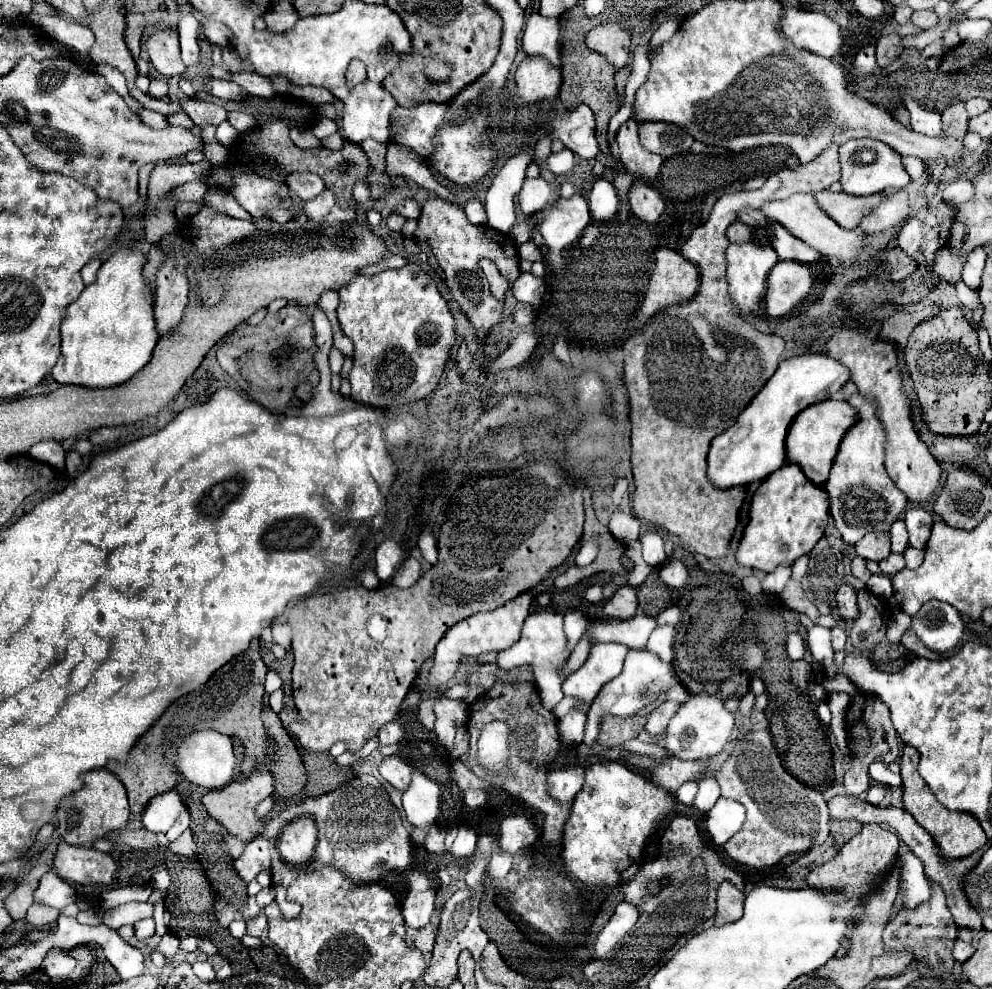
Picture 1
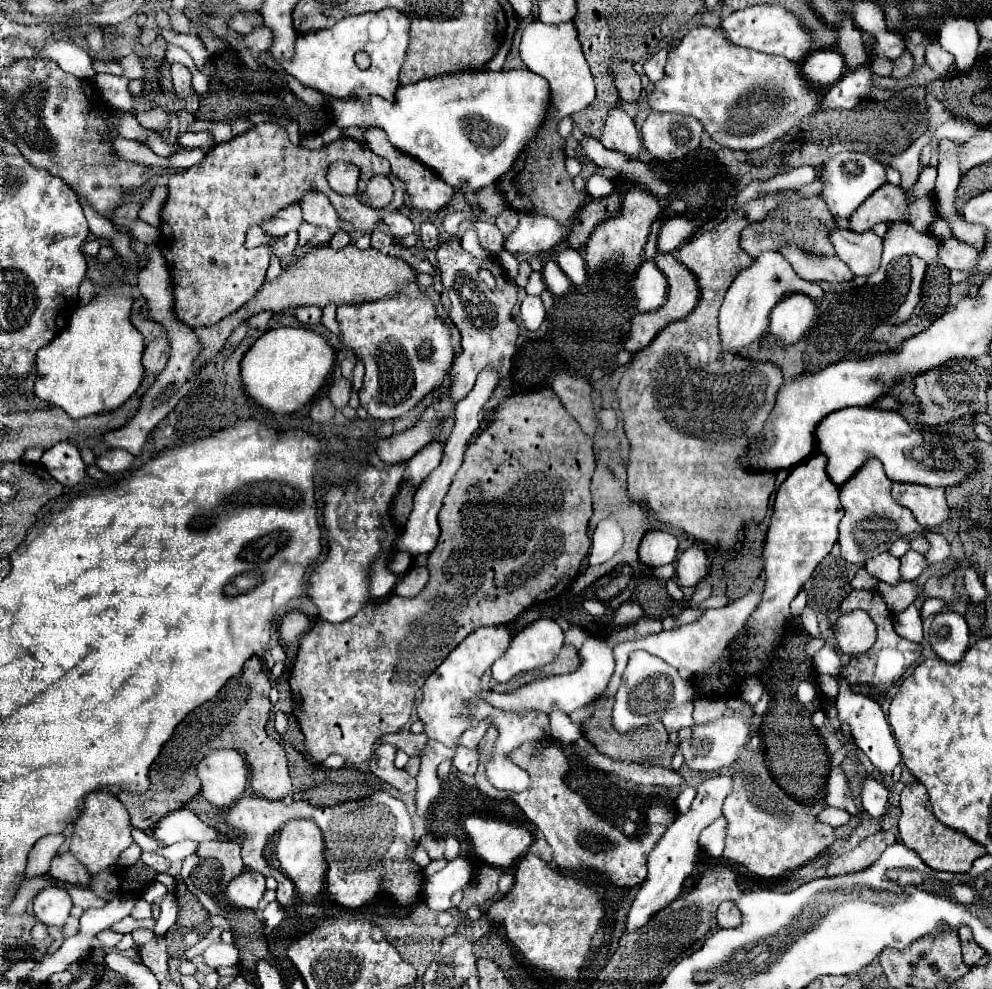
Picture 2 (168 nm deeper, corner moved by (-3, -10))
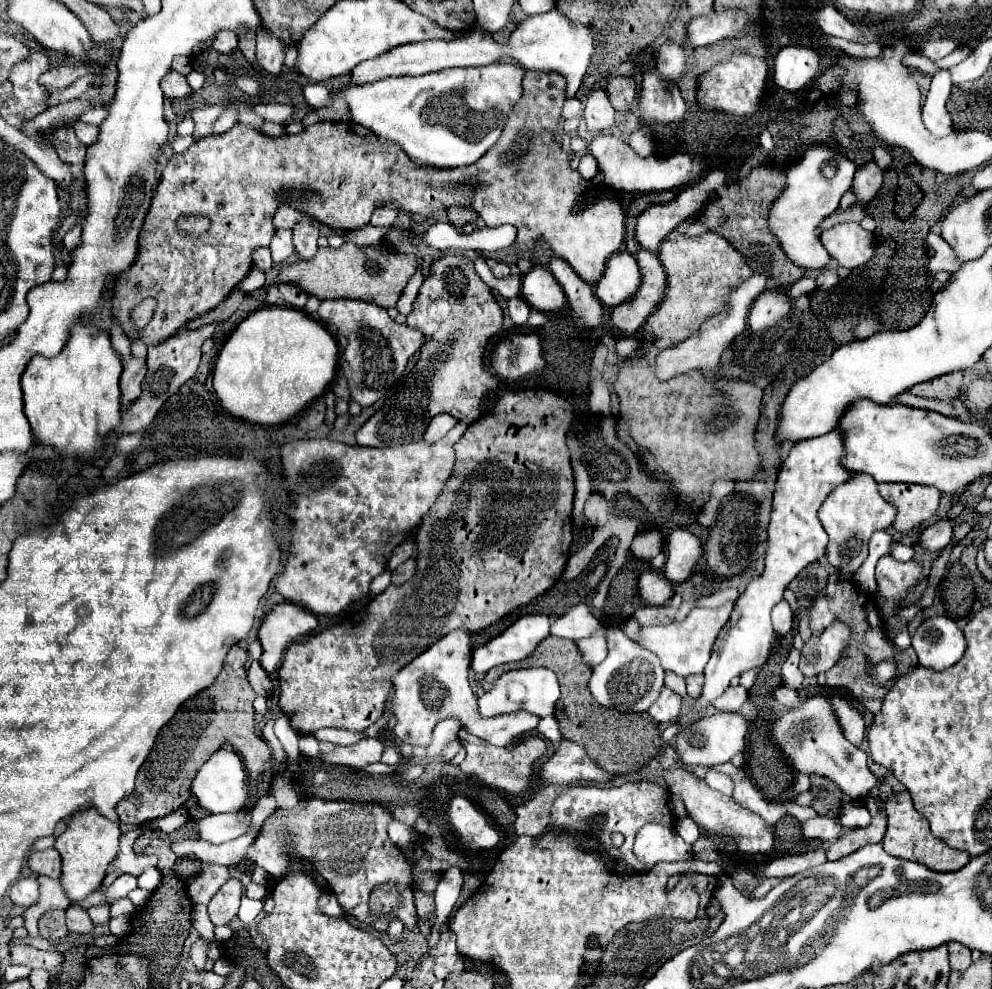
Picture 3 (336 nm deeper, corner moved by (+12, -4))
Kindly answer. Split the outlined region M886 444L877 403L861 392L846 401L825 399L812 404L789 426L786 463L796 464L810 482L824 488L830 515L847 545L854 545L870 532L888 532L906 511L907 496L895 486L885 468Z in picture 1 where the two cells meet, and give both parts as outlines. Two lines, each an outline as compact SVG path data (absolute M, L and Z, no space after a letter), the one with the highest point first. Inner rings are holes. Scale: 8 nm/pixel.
M857 392L846 400L856 411L857 419L843 435L825 485L829 511L842 540L847 545L859 542L870 532L888 532L896 520L903 518L907 496L891 480L885 468L887 436L873 398Z
M825 399L808 406L793 419L793 423L789 426L788 436L785 437L786 463L796 464L813 484L825 485L839 443L845 432L852 428L856 419L856 411L847 401Z

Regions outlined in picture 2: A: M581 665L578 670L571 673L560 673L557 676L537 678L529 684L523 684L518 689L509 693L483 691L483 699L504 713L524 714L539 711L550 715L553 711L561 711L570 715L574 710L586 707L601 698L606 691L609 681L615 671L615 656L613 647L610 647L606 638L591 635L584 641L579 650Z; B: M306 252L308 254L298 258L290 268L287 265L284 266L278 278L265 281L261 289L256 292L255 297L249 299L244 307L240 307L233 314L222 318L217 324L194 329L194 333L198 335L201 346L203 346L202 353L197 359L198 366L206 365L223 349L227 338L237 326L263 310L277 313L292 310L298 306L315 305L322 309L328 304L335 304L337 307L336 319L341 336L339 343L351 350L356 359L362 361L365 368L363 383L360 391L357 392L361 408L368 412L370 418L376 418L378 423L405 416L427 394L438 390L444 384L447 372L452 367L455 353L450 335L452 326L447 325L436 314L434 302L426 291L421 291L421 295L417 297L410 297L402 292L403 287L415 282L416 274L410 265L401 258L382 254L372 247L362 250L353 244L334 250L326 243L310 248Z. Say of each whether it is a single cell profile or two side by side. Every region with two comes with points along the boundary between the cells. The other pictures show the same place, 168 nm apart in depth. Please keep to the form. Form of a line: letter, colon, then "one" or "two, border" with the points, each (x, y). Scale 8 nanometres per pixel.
A: one
B: two, border (401, 292), (375, 301), (347, 303), (337, 307)

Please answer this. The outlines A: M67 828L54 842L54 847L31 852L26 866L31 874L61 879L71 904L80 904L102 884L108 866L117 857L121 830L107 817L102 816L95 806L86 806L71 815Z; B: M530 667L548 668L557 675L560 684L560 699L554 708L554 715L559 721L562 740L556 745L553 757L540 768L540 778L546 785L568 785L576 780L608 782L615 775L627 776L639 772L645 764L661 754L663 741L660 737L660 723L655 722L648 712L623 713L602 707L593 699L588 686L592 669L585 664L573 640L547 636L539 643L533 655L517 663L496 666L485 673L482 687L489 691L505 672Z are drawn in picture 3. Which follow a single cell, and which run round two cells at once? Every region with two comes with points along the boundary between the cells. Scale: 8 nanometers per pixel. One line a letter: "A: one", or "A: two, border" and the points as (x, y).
A: two, border (54, 846), (61, 859), (60, 878)
B: two, border (562, 739), (566, 738), (580, 743), (604, 769), (614, 775)

